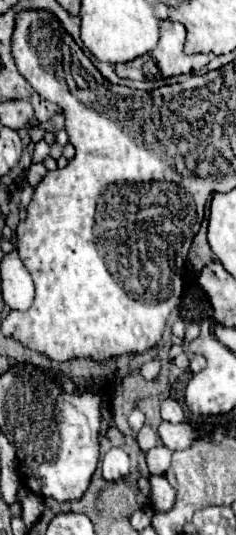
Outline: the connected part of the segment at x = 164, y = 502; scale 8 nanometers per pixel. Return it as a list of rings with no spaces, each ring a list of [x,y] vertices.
[[[151,476],[151,508],[157,514],[165,514],[175,506],[175,490],[165,476]]]

